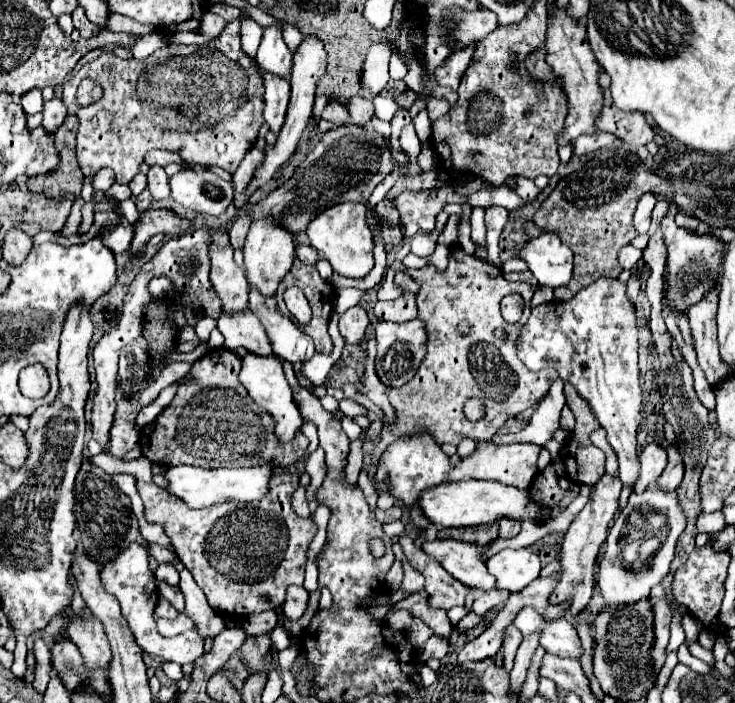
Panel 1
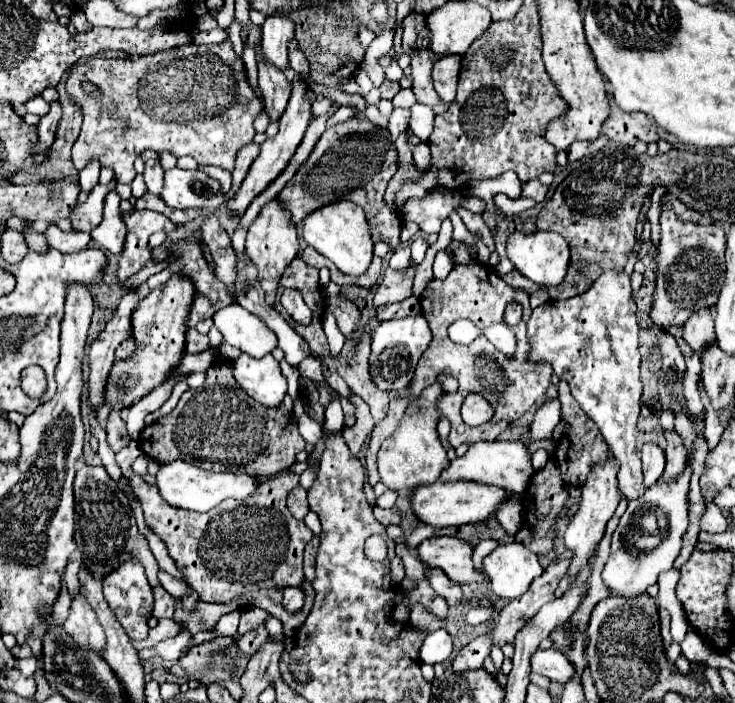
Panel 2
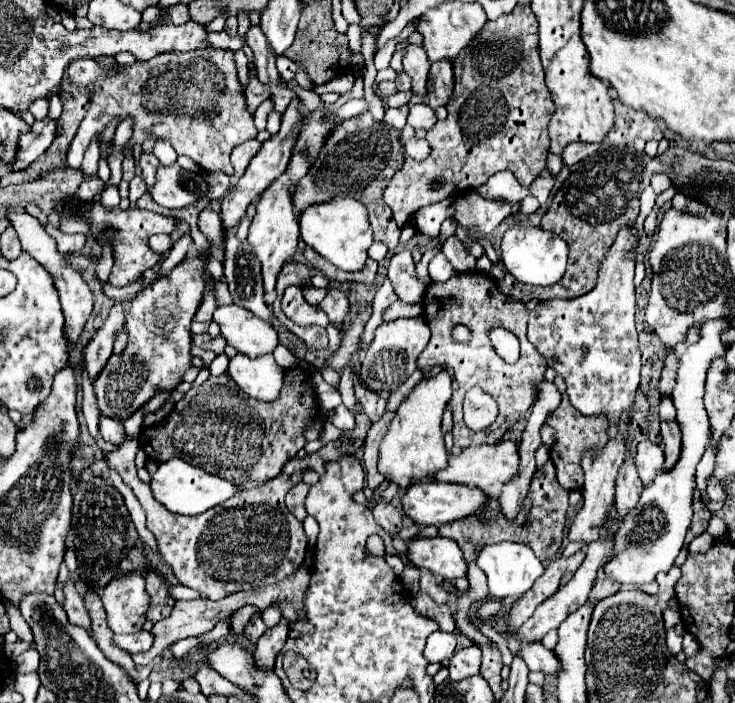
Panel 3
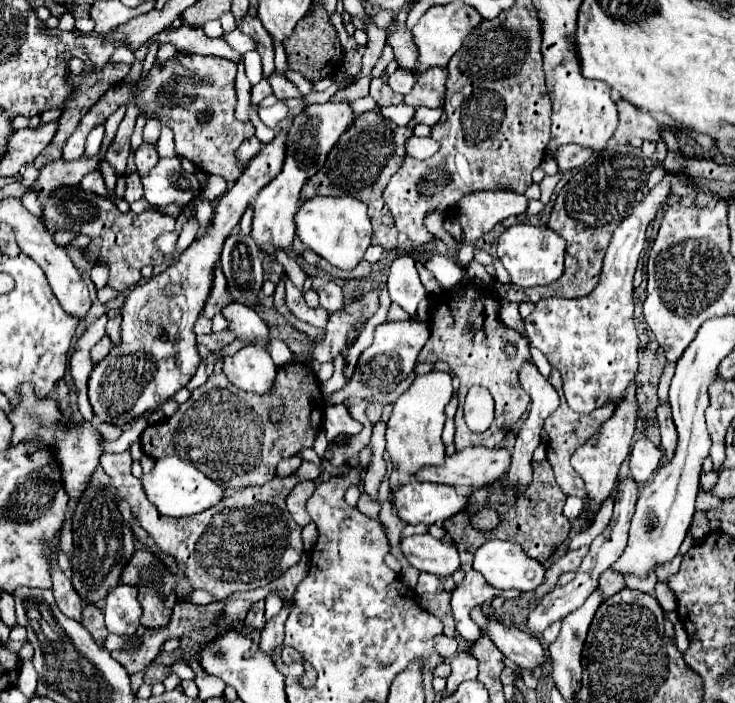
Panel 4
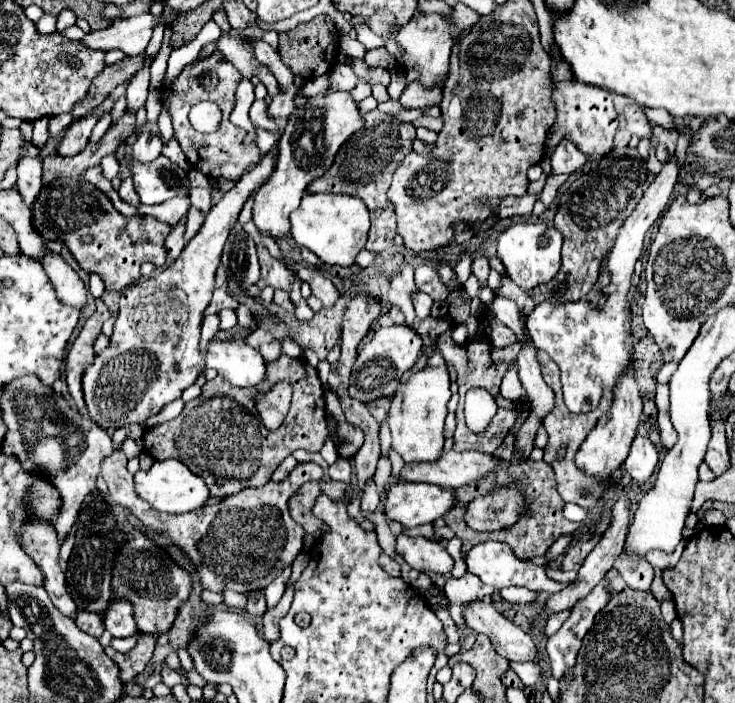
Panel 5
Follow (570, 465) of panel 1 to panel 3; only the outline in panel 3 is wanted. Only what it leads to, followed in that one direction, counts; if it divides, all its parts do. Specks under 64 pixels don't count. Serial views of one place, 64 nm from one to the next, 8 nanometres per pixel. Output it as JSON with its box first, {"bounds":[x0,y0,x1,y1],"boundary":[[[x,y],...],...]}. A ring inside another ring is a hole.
{"bounds":[550,376,608,490],"boundary":[[[556,376],[554,384],[562,394],[562,402],[554,410],[554,416],[550,420],[550,426],[556,428],[556,442],[550,448],[550,458],[556,464],[556,476],[560,484],[568,490],[580,490],[584,484],[584,470],[580,466],[584,452],[592,448],[604,448],[608,444],[608,436],[604,436],[604,420],[600,420],[600,416],[584,416],[570,404],[566,394],[566,384],[560,376]]]}

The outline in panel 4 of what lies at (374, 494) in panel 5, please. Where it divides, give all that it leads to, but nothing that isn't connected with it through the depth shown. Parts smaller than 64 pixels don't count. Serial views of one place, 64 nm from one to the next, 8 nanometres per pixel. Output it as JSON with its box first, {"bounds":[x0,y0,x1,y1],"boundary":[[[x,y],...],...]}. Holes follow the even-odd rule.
{"bounds":[362,420,386,500],"boundary":[[[380,420],[372,426],[372,436],[370,436],[370,446],[372,446],[372,456],[368,462],[368,468],[364,470],[362,484],[364,492],[368,492],[374,500],[380,488],[382,478],[386,476],[386,462],[384,462],[384,432],[386,432],[386,422]]]}

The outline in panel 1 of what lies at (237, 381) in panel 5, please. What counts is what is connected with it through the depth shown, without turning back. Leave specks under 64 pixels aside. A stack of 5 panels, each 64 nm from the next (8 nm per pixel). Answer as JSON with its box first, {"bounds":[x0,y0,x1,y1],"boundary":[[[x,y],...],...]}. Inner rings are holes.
{"bounds":[240,354,302,442],"boundary":[[[248,354],[242,358],[242,372],[240,372],[240,382],[244,384],[244,388],[248,390],[248,394],[252,396],[252,400],[262,408],[266,410],[276,428],[274,428],[274,434],[280,442],[292,442],[294,436],[302,430],[302,416],[300,416],[300,410],[292,398],[292,390],[288,386],[288,380],[282,372],[282,364],[280,364],[280,358],[276,356],[256,356],[256,354]]]}

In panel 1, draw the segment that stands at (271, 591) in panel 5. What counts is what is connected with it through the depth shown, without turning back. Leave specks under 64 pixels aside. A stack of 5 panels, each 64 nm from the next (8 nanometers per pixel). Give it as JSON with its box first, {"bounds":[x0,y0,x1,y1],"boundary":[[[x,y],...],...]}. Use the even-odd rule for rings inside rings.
{"bounds":[270,624,290,650],"boundary":[[[276,624],[276,628],[272,630],[270,638],[272,638],[272,642],[274,642],[274,644],[276,644],[280,650],[288,648],[290,645],[290,638],[286,636],[286,632],[284,632],[282,624]]]}

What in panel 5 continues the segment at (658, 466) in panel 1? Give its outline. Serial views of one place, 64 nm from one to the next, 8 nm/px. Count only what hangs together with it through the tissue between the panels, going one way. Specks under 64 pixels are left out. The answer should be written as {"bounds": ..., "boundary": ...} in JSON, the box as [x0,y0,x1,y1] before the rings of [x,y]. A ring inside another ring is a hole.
{"bounds":[624,436,658,484],"boundary":[[[636,436],[630,448],[628,458],[624,460],[624,466],[628,470],[628,474],[638,482],[644,484],[650,480],[654,468],[658,464],[658,450],[656,446],[644,438],[644,436]]]}

